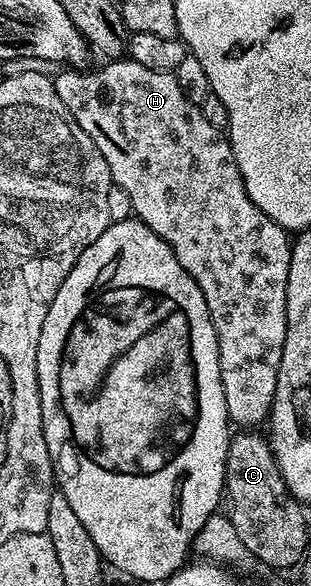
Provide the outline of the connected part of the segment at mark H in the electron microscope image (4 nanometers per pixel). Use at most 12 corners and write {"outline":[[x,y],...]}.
{"outline":[[61,70],[62,105],[194,277],[229,420],[259,428],[292,252],[175,74]]}

